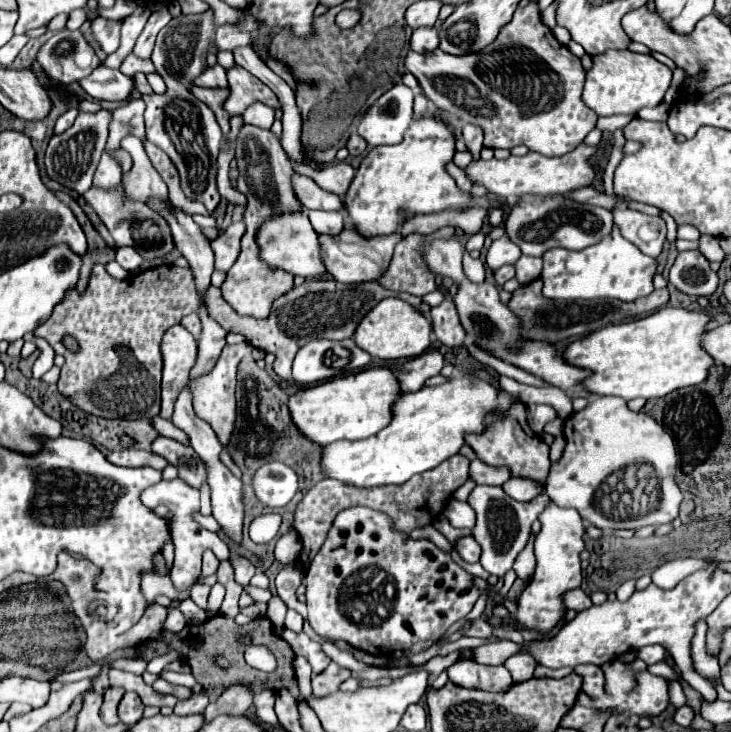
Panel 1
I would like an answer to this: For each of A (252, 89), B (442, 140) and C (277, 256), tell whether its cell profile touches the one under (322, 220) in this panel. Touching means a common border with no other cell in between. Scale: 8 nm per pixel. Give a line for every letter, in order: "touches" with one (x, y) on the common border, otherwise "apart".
A: apart
B: touches (347, 218)
C: touches (310, 223)

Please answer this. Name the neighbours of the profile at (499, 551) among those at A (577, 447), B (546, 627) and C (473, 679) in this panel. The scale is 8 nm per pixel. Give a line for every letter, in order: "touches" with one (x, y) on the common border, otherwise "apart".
A: touches (547, 495)
B: touches (543, 510)
C: apart

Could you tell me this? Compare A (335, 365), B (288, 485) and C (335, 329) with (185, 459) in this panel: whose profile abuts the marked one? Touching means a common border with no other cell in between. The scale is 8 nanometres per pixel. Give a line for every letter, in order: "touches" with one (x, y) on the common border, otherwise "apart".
A: apart
B: apart
C: apart

